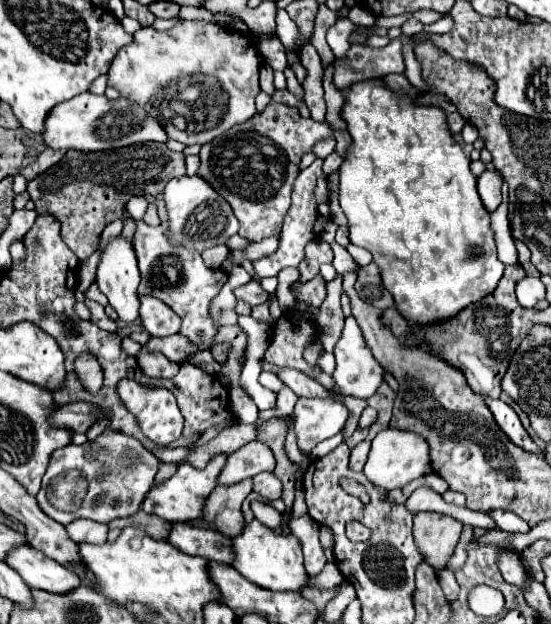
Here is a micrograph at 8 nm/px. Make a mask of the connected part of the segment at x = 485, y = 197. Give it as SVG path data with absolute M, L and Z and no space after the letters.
M485 171L479 179L477 179L477 191L479 197L485 205L485 209L491 213L501 205L501 175L493 173L493 171Z

